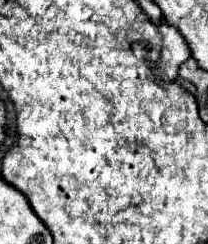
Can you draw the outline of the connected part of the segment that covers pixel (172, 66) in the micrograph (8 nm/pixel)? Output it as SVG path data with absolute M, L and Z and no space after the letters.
M167 28L167 38L165 38L165 44L161 46L161 56L157 60L159 78L165 82L173 82L177 78L177 70L181 62L185 62L187 58L189 58L187 42L177 30Z

